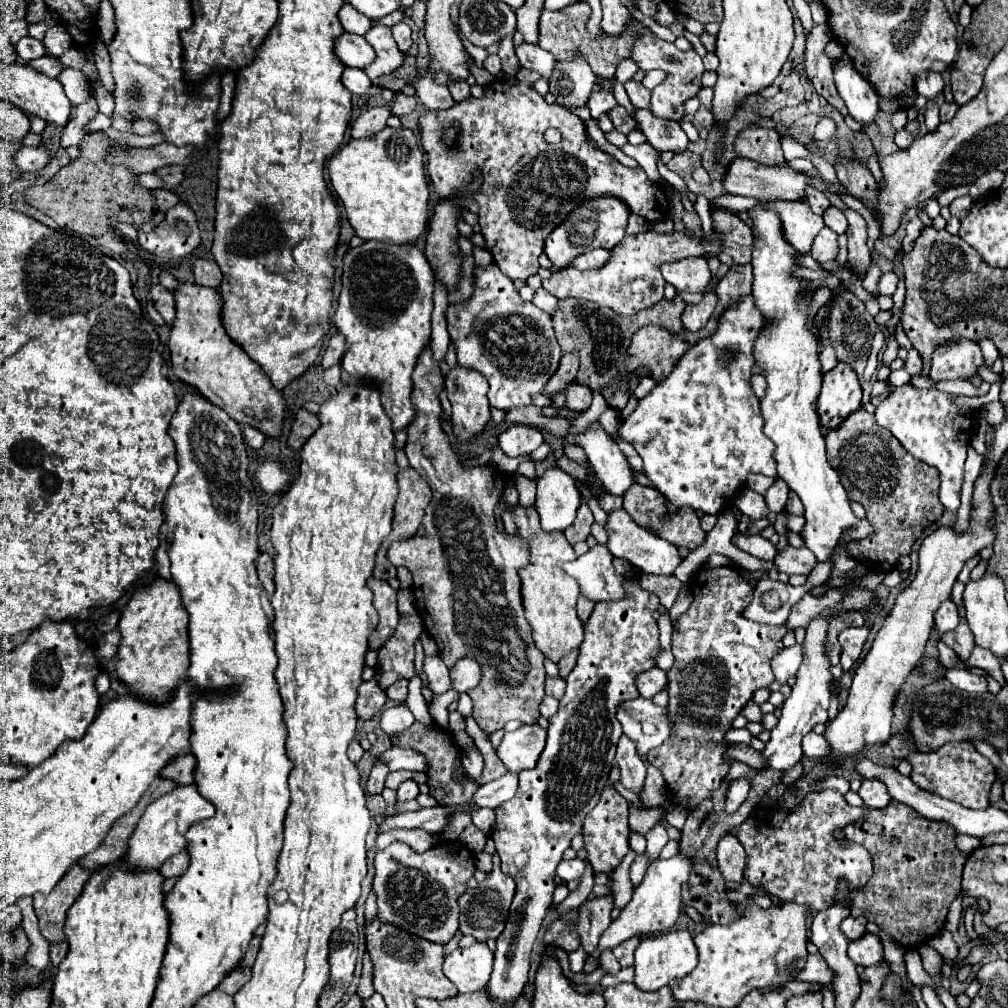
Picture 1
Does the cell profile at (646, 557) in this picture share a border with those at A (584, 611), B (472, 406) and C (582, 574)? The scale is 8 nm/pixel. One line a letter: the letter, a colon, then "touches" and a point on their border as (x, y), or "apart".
A: apart
B: apart
C: touches (609, 551)

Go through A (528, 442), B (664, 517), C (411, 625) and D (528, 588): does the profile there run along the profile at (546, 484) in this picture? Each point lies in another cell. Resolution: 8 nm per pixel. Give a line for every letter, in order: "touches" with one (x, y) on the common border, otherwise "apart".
A: apart
B: apart
C: apart
D: touches (540, 523)

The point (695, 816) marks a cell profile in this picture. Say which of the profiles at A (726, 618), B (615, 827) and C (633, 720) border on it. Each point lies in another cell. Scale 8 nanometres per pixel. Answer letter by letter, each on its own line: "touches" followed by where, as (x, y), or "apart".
A: touches (710, 794)
B: apart
C: apart

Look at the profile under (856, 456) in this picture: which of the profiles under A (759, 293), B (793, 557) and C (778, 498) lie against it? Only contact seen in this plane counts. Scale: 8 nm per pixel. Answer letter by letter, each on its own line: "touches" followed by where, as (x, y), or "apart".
A: touches (833, 467)
B: apart
C: apart

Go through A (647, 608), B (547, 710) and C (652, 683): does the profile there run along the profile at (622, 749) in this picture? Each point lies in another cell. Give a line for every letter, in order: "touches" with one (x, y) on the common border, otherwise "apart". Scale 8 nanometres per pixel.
A: touches (616, 747)
B: apart
C: apart

